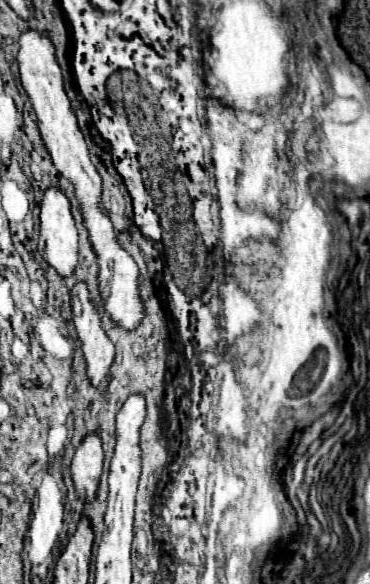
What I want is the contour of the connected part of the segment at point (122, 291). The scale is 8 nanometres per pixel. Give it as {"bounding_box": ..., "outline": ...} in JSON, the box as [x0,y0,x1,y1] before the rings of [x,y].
{"bounding_box":[18,31,146,331],"outline":[[[26,31],[20,37],[20,51],[18,51],[18,65],[20,65],[20,79],[22,87],[30,97],[30,103],[34,107],[34,113],[38,117],[38,129],[42,135],[42,141],[50,153],[50,159],[60,171],[64,179],[68,179],[74,187],[74,195],[78,199],[78,209],[84,219],[84,227],[88,231],[88,241],[94,249],[96,261],[98,261],[98,289],[104,299],[104,311],[110,315],[112,323],[118,329],[134,331],[144,321],[146,309],[144,301],[140,297],[140,271],[136,261],[130,257],[130,253],[118,243],[116,231],[112,227],[108,211],[102,207],[102,179],[94,165],[90,163],[88,147],[84,141],[84,135],[78,129],[76,115],[70,109],[70,101],[64,93],[62,85],[62,73],[54,57],[54,45],[46,35],[40,35],[36,31]]]}

